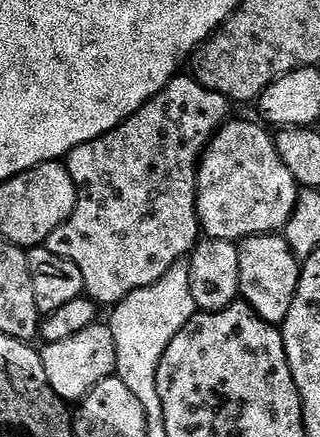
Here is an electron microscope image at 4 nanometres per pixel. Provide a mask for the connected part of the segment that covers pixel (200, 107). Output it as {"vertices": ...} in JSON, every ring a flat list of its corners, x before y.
{"vertices":[[178,76,171,79,152,100,145,102,143,108,139,108,139,112,132,114,126,122,119,124,111,132,107,132,95,140,79,144,67,155,71,180,75,180,77,189,75,212,71,212,69,219,63,224,59,224,59,228,55,228,55,232,51,232,51,236,45,241,44,246,51,252,55,252,55,256,63,256,63,260,71,260,71,264,78,266,79,272,83,272,85,294,92,298,98,307,112,308,116,306,124,298,131,296,131,292,135,292,139,288,147,288,158,282,171,267,188,259,192,254,193,247,202,237,201,225,197,219,197,164,214,134,221,129,224,123,230,121,229,109,231,109,229,99,223,97,219,92,211,92,207,88,203,88,203,84,199,84,191,76,185,76,185,78]]}

